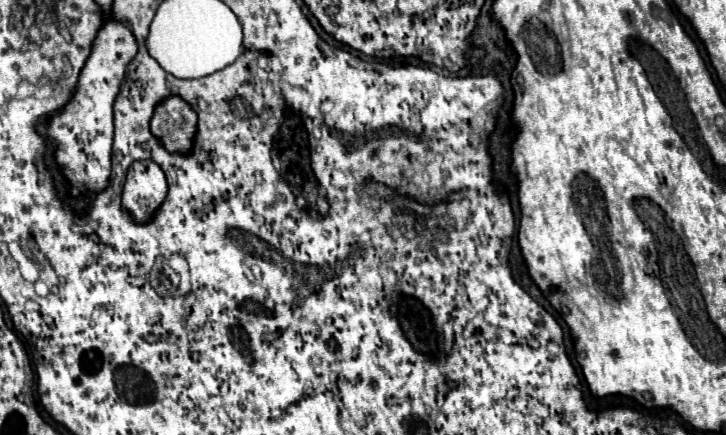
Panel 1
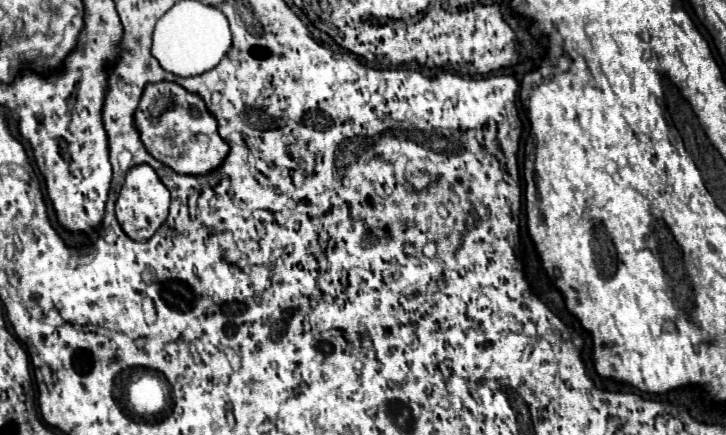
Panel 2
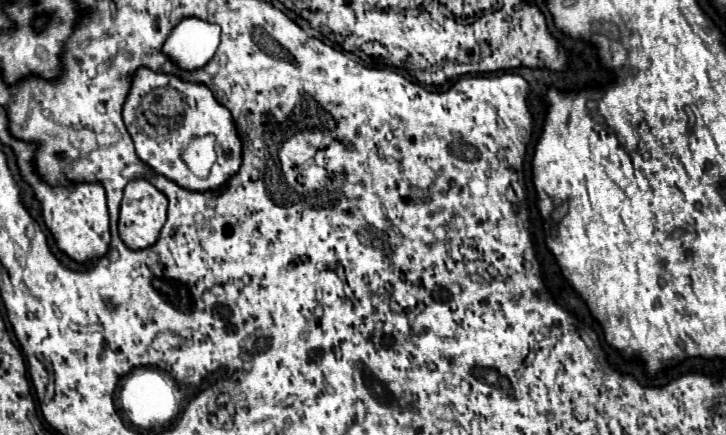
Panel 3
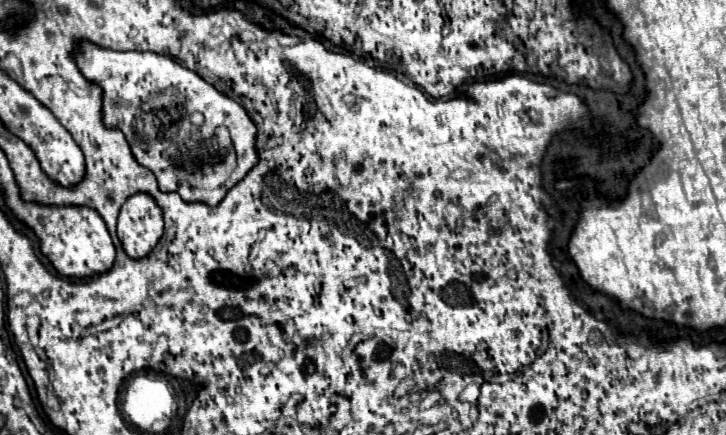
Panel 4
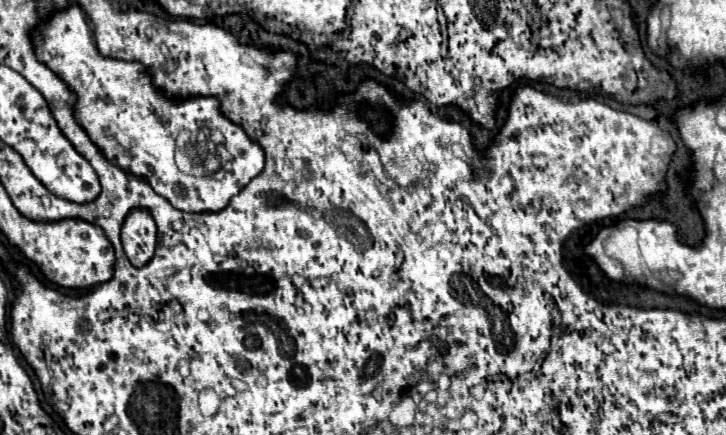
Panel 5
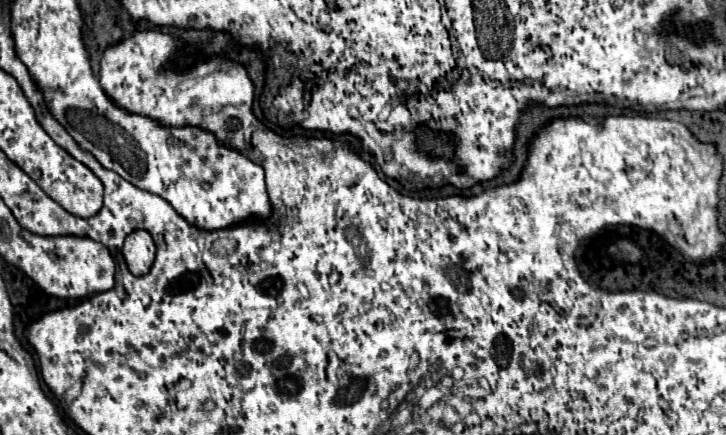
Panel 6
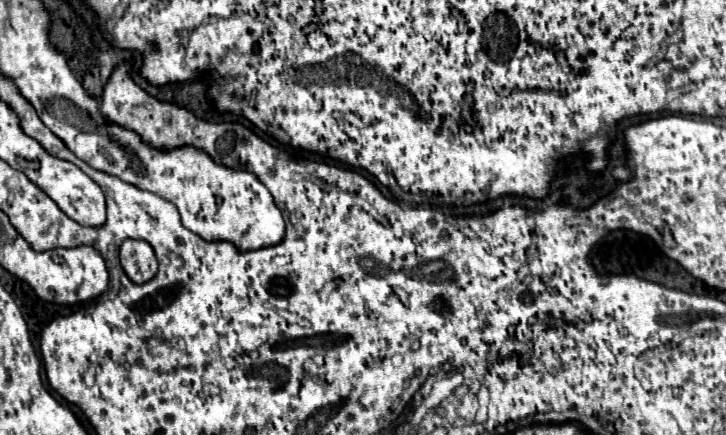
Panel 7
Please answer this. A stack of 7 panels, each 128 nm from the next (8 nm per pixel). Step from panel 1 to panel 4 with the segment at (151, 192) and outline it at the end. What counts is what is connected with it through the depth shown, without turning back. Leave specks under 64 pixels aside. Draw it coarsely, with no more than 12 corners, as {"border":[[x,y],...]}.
{"border":[[146,192],[130,196],[118,238],[130,258],[164,234],[162,208]]}

